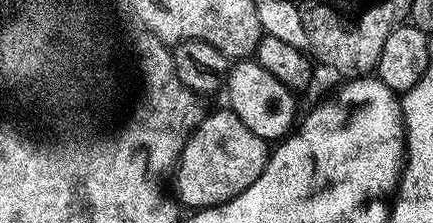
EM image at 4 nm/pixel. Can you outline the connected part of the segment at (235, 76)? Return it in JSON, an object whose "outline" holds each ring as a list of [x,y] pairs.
{"outline":[[[238,61],[227,75],[228,90],[228,109],[237,114],[239,120],[243,120],[243,124],[247,124],[251,132],[255,132],[255,136],[265,139],[266,143],[276,143],[294,129],[298,121],[298,95],[275,76],[271,76],[271,72],[267,72],[267,68],[260,66],[257,61]]]}

